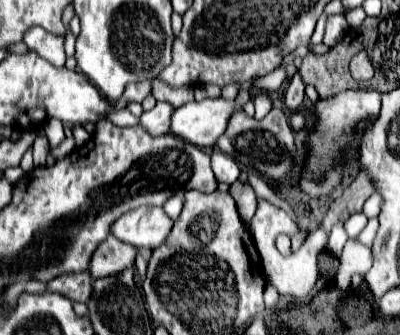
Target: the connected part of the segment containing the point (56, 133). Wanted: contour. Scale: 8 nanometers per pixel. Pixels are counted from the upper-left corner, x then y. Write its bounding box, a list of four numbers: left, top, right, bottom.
[45,119,63,147]

